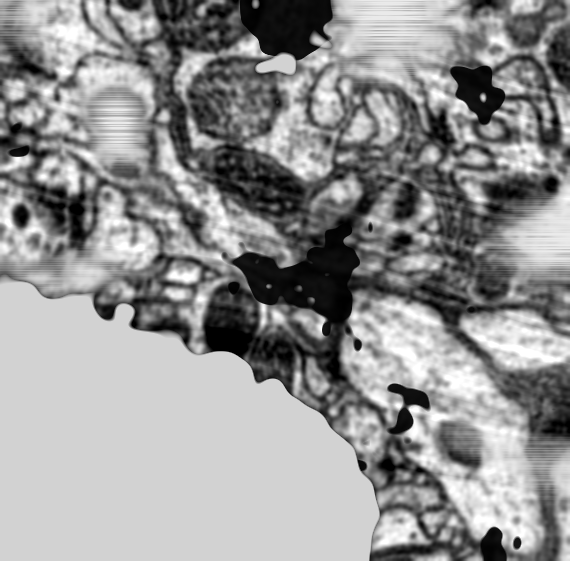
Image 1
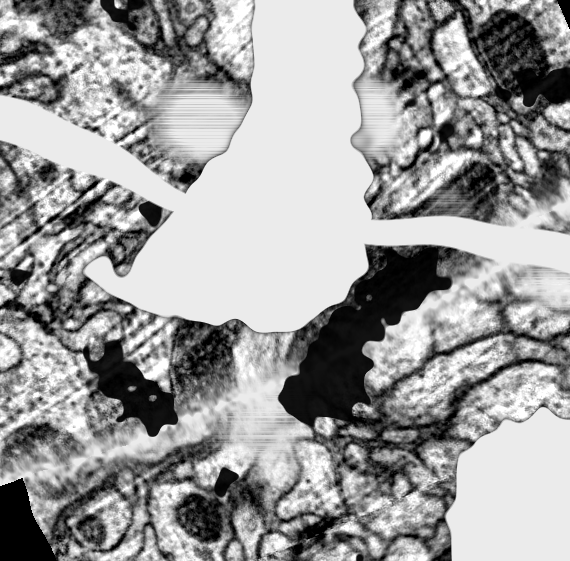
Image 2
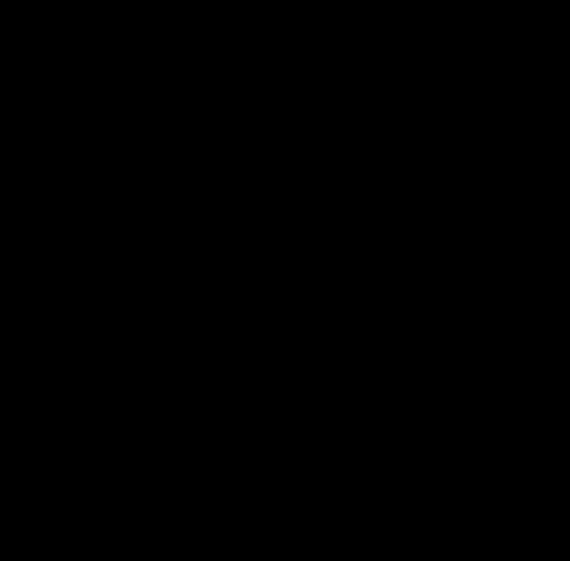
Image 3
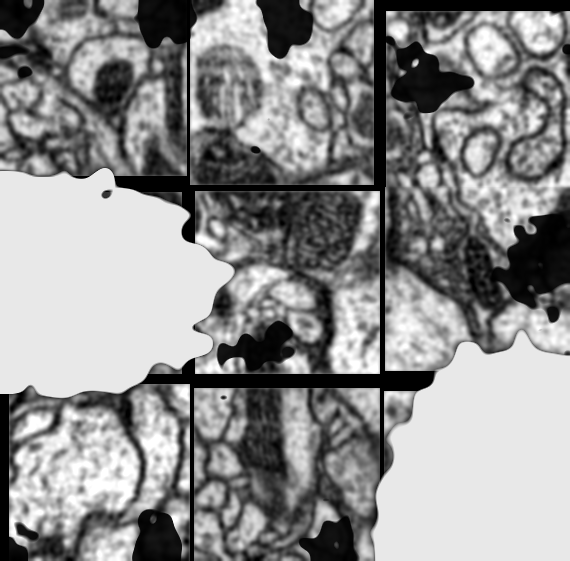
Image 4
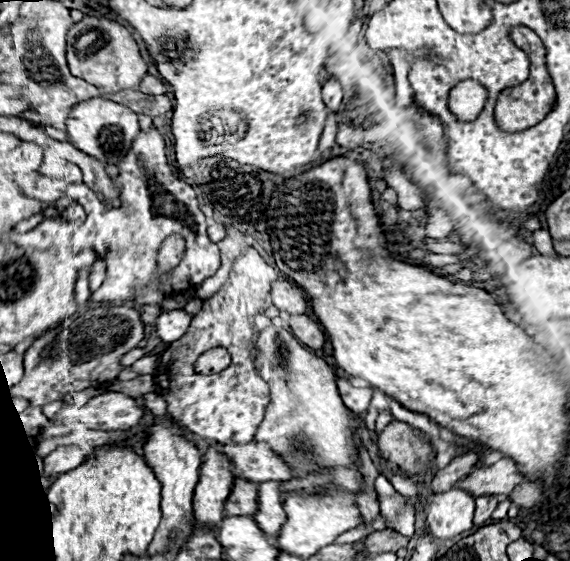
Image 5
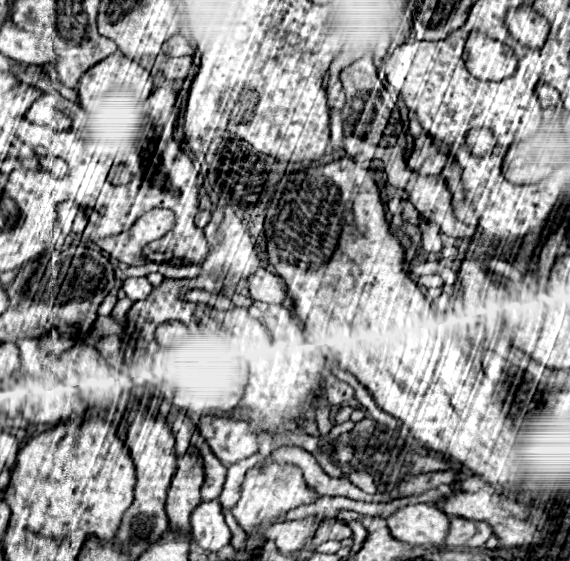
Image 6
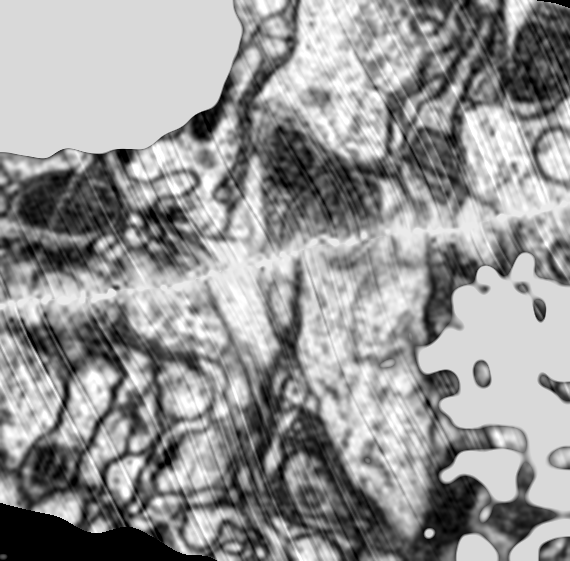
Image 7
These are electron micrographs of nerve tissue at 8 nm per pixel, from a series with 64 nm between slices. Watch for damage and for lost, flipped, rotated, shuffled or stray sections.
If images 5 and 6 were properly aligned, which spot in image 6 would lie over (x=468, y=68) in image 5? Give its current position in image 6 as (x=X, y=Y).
(x=480, y=112)

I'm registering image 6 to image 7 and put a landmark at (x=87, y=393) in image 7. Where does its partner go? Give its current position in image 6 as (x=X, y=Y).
(x=150, y=461)

